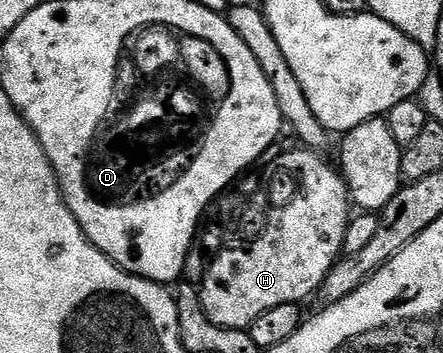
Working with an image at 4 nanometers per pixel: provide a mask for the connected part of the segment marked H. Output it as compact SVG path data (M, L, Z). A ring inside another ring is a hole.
M298 147L295 153L283 152L281 156L282 165L290 165L290 169L298 169L298 173L302 173L302 189L298 189L294 205L270 221L270 229L266 229L266 241L262 241L262 245L258 245L258 249L254 249L254 253L250 253L250 257L246 257L246 261L234 269L234 277L230 277L226 285L218 285L218 281L200 281L204 311L208 319L220 327L249 330L250 325L264 315L264 311L281 305L298 305L305 297L313 298L343 252L344 235L352 216L352 202L341 172L333 164L325 165L317 152L302 147Z

